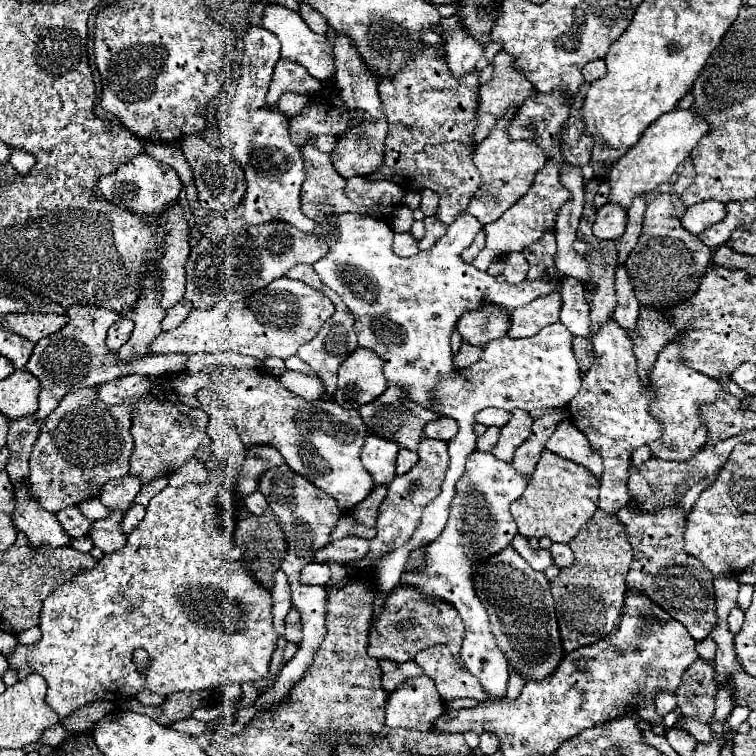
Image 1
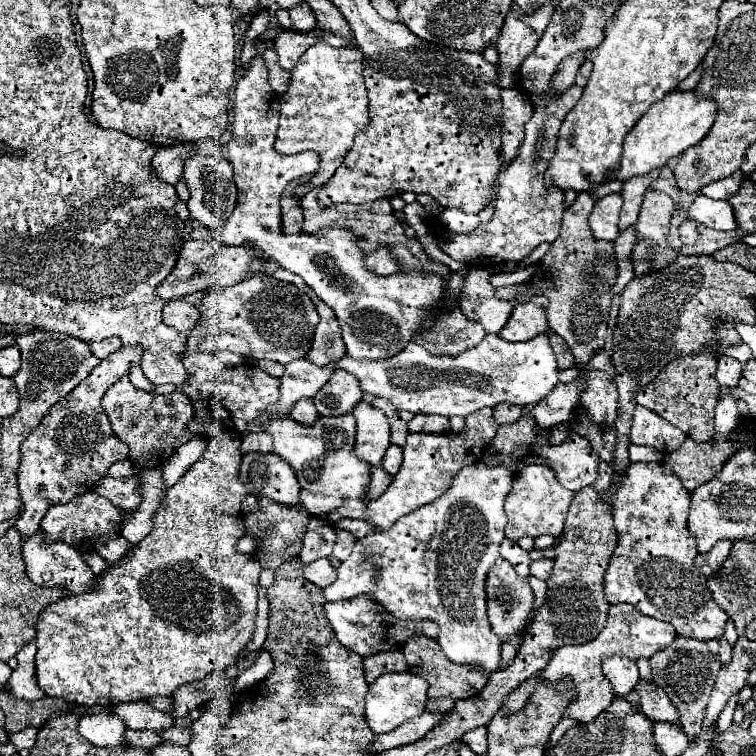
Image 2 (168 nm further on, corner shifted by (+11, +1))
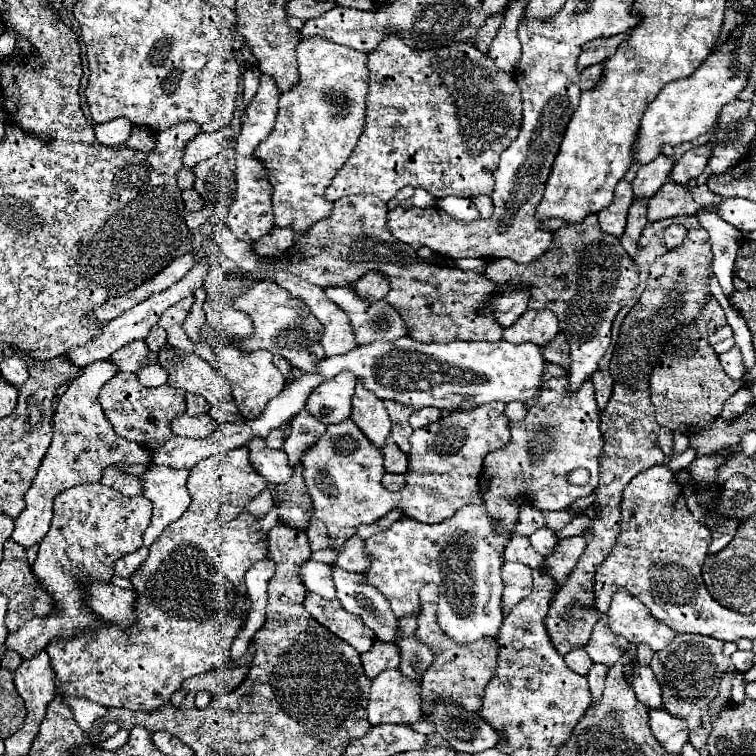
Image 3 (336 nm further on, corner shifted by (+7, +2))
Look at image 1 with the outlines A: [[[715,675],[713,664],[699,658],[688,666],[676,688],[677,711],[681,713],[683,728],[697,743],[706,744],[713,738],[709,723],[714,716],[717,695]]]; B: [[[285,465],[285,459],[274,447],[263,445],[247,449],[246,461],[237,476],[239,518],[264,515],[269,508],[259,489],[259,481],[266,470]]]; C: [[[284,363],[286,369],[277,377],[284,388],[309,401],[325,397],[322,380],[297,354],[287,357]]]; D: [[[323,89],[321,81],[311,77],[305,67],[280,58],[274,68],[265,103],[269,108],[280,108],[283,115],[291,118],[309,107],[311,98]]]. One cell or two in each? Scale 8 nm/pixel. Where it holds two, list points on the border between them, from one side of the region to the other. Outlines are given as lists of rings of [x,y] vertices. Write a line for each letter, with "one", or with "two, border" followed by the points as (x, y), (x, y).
A: two, border (682, 718), (695, 718), (708, 724)
B: two, border (257, 491), (252, 492), (244, 500), (244, 507), (251, 513)
C: two, border (286, 368), (302, 373), (314, 374)
D: two, border (311, 97), (298, 91), (289, 91), (279, 99), (277, 107)

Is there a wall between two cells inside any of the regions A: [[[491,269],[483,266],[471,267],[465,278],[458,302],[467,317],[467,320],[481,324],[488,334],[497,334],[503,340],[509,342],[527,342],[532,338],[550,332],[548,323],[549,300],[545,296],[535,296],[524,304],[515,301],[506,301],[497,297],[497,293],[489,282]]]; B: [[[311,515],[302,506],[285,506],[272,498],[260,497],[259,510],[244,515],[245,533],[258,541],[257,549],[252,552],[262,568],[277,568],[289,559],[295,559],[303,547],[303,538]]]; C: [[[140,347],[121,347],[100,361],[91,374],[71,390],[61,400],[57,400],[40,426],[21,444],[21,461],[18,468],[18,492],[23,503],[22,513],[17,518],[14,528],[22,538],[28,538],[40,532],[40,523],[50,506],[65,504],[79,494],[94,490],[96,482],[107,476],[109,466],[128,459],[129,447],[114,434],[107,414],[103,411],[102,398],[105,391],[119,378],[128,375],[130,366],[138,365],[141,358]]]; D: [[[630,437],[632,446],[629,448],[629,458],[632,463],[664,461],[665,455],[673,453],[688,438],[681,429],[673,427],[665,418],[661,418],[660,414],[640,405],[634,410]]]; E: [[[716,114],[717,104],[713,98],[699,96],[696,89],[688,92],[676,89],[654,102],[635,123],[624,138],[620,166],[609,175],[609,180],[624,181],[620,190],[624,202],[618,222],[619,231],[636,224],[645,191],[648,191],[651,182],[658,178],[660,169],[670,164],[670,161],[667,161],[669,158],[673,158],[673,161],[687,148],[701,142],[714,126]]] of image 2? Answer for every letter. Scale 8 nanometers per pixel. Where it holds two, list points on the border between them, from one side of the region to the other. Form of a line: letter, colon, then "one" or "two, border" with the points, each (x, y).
A: two, border (514, 302), (510, 315), (498, 332), (498, 335)
B: one
C: one
D: two, border (632, 444), (653, 446), (666, 454)
E: two, border (659, 169), (653, 168), (647, 173), (636, 175), (624, 181)

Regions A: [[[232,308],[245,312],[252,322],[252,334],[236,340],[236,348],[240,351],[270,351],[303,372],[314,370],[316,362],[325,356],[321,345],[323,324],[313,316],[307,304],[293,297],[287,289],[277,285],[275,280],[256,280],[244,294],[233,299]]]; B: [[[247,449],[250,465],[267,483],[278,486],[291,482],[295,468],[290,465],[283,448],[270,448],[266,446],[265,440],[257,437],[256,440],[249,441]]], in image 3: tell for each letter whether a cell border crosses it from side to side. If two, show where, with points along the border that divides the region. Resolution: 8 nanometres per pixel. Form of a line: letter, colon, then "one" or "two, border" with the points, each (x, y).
A: one
B: one

